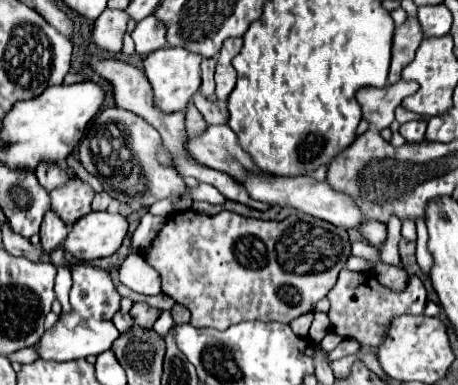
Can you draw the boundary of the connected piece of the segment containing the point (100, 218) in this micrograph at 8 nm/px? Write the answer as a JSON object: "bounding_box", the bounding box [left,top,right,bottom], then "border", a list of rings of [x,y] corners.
{"bounding_box":[61,212,127,262],"border":[[[91,212],[71,226],[61,246],[75,260],[91,262],[117,252],[125,234],[127,220],[121,214]]]}

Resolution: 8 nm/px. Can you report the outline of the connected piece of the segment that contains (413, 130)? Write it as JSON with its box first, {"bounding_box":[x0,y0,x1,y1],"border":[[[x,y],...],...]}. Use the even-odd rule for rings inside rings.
{"bounding_box":[399,120,427,142],"border":[[[421,120],[421,122],[407,122],[407,124],[401,124],[399,134],[407,142],[423,142],[425,140],[425,128],[427,128],[425,120]]]}

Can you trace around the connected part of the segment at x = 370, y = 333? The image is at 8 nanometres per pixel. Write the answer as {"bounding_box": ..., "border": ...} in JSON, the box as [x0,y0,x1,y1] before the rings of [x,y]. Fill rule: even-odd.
{"bounding_box":[327,270,427,346],"border":[[[341,270],[337,284],[331,288],[327,294],[331,300],[331,310],[329,310],[329,320],[333,324],[333,330],[339,336],[353,338],[361,344],[369,346],[381,346],[383,338],[387,336],[387,326],[395,316],[401,314],[421,314],[425,310],[425,300],[427,292],[423,282],[417,276],[409,278],[409,284],[403,292],[393,292],[377,282],[373,274],[357,274],[351,270]]]}

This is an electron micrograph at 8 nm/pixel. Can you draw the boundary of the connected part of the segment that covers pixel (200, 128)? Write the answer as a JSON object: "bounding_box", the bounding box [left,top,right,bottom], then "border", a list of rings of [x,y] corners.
{"bounding_box":[187,104,207,136],"border":[[[193,104],[187,106],[187,132],[191,136],[201,136],[207,130],[207,122],[203,122],[203,116],[197,112]]]}

